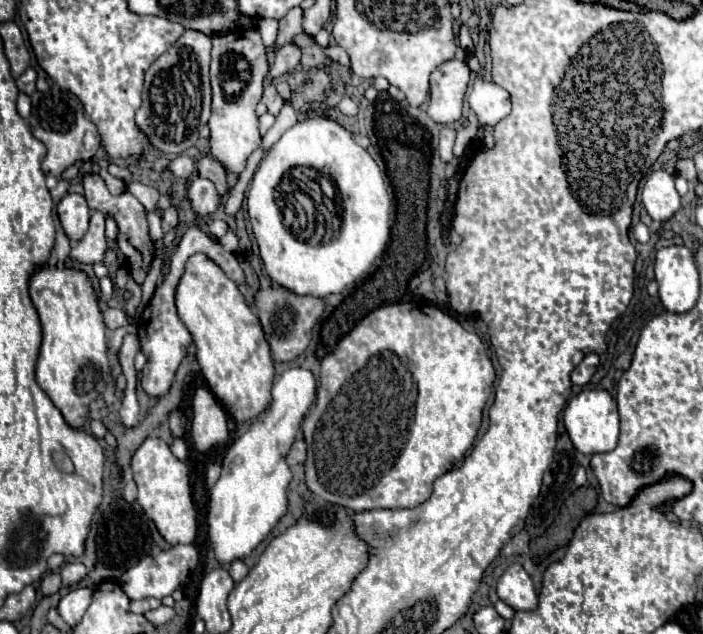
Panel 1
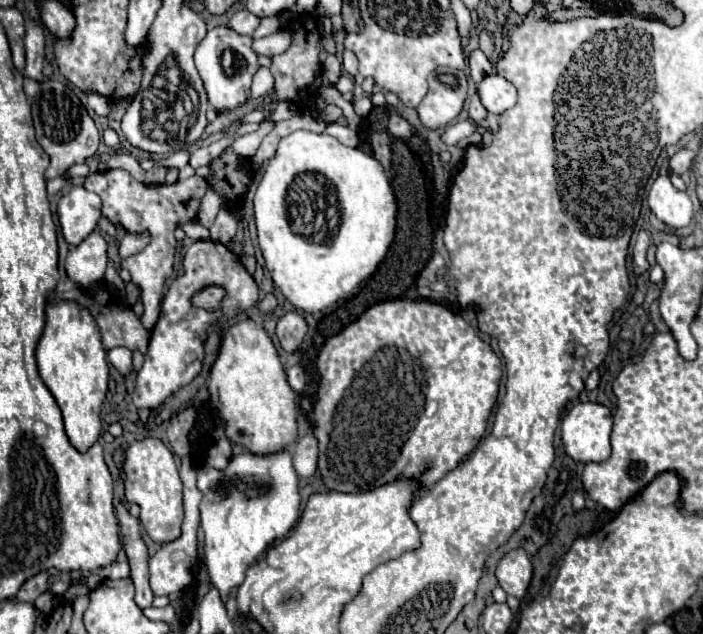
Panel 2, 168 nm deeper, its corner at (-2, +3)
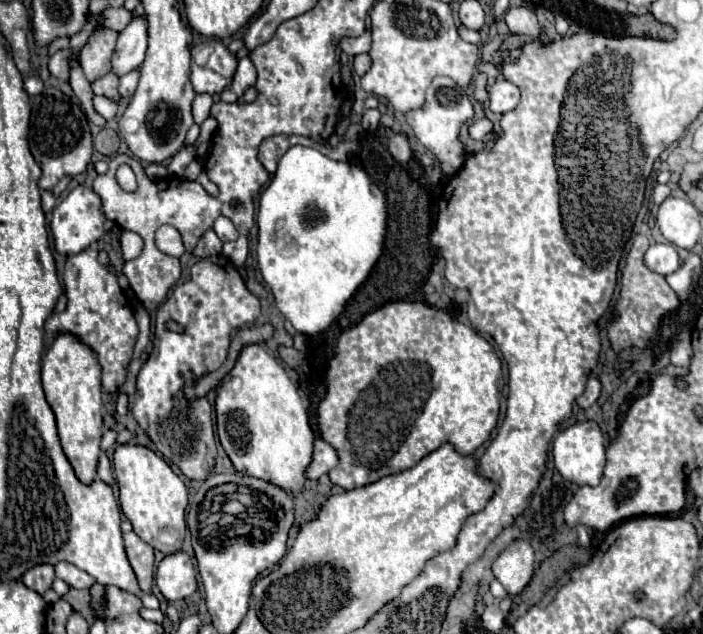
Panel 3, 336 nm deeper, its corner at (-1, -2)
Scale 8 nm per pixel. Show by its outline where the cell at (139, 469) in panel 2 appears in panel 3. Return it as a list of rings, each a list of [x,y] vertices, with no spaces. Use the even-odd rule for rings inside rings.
[[[137,444],[117,446],[113,454],[113,466],[119,484],[121,510],[133,524],[137,536],[147,544],[151,544],[155,550],[161,550],[163,554],[179,552],[187,530],[185,524],[187,488],[183,480],[151,448]]]

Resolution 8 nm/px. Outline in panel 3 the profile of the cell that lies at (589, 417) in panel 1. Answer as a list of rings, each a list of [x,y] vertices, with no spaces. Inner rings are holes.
[[[585,420],[565,428],[553,442],[553,460],[565,480],[571,480],[579,486],[599,484],[605,468],[605,438],[599,424],[593,420]]]

